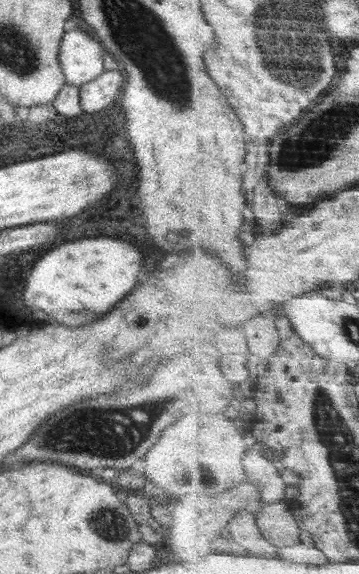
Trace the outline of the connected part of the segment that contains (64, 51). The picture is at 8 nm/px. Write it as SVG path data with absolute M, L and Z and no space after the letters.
M72 29L60 39L58 63L65 84L82 86L97 79L104 71L103 59L106 53L99 43L86 33Z

